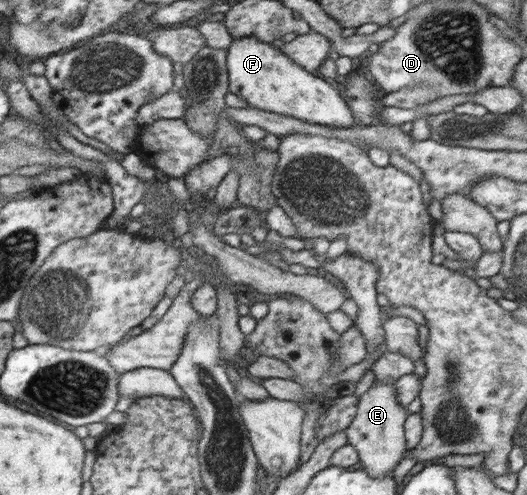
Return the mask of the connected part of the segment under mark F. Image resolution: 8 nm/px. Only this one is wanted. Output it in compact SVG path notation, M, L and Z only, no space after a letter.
M254 36L232 39L226 50L226 72L228 92L237 95L249 107L333 128L355 125L349 106L345 106L337 90L323 82L321 77L311 76L309 71L284 55L281 49L277 50Z

